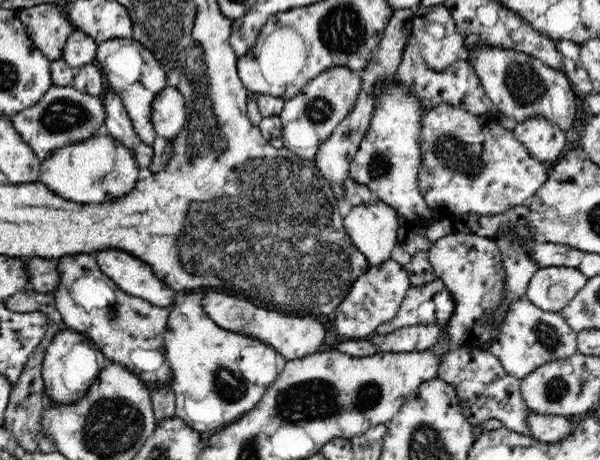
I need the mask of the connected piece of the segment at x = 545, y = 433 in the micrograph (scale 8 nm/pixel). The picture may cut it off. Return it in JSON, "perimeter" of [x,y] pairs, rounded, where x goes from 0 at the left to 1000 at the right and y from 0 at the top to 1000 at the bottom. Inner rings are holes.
{"perimeter":[[[882,898],[878,922],[883,943],[903,963],[927,963],[950,950],[960,930],[958,913],[932,902]]]}

